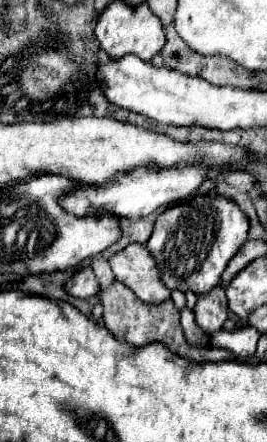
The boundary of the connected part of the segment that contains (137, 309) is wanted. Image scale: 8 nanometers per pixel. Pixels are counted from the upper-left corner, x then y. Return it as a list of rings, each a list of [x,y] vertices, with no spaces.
[[[113,282],[107,290],[99,292],[99,300],[103,304],[103,322],[105,328],[111,330],[113,336],[117,336],[119,340],[131,342],[133,346],[143,346],[149,342],[163,342],[171,352],[179,354],[185,360],[191,362],[209,362],[209,360],[229,360],[229,350],[225,348],[215,348],[215,346],[193,346],[187,344],[185,334],[181,330],[181,322],[179,322],[179,310],[175,308],[173,300],[165,300],[161,304],[145,304],[143,300],[139,300],[125,284],[121,282]]]

